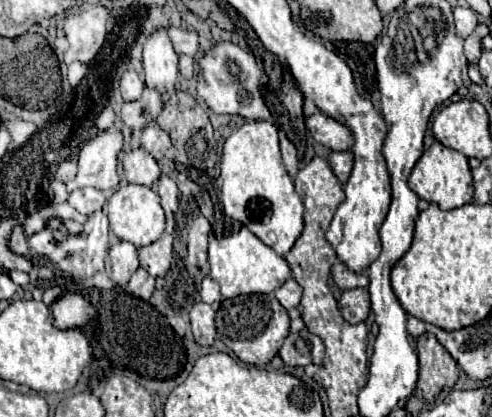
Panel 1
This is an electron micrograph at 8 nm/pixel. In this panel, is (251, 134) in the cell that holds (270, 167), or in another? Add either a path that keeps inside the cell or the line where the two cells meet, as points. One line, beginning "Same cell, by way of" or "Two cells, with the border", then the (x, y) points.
Same cell, by way of (267, 149)

